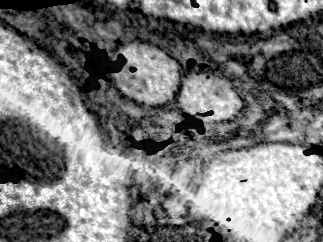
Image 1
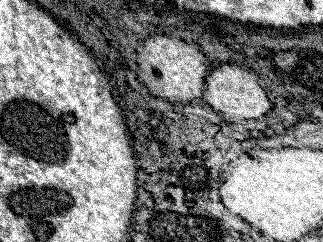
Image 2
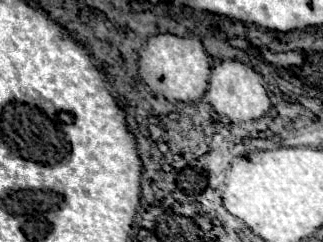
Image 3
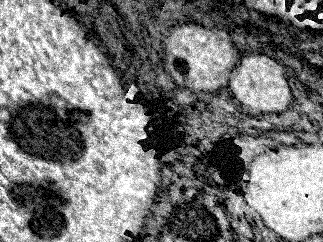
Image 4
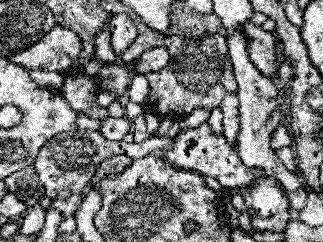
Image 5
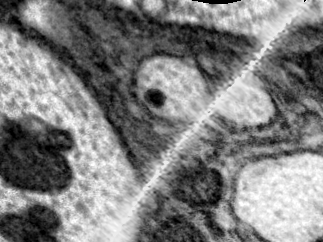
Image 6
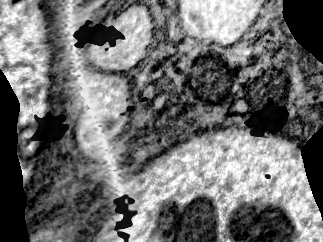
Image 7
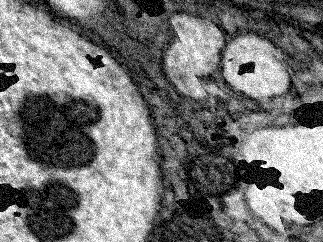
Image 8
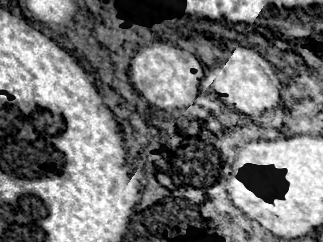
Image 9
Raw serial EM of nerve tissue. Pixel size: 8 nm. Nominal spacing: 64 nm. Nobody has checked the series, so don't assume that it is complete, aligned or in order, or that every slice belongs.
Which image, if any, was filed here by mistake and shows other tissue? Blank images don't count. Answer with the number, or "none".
5

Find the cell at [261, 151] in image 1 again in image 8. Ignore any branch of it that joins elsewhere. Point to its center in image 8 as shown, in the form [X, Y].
[296, 172]

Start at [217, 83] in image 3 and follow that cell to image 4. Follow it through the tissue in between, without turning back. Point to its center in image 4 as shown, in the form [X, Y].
[259, 83]

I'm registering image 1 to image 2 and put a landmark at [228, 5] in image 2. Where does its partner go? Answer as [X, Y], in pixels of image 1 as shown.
[200, 14]

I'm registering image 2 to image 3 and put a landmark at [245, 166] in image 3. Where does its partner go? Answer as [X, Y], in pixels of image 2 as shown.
[247, 162]

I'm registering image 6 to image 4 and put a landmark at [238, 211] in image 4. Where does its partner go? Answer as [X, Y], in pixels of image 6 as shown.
[229, 227]

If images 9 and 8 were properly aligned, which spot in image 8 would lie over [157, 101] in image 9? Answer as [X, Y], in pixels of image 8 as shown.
[187, 92]

